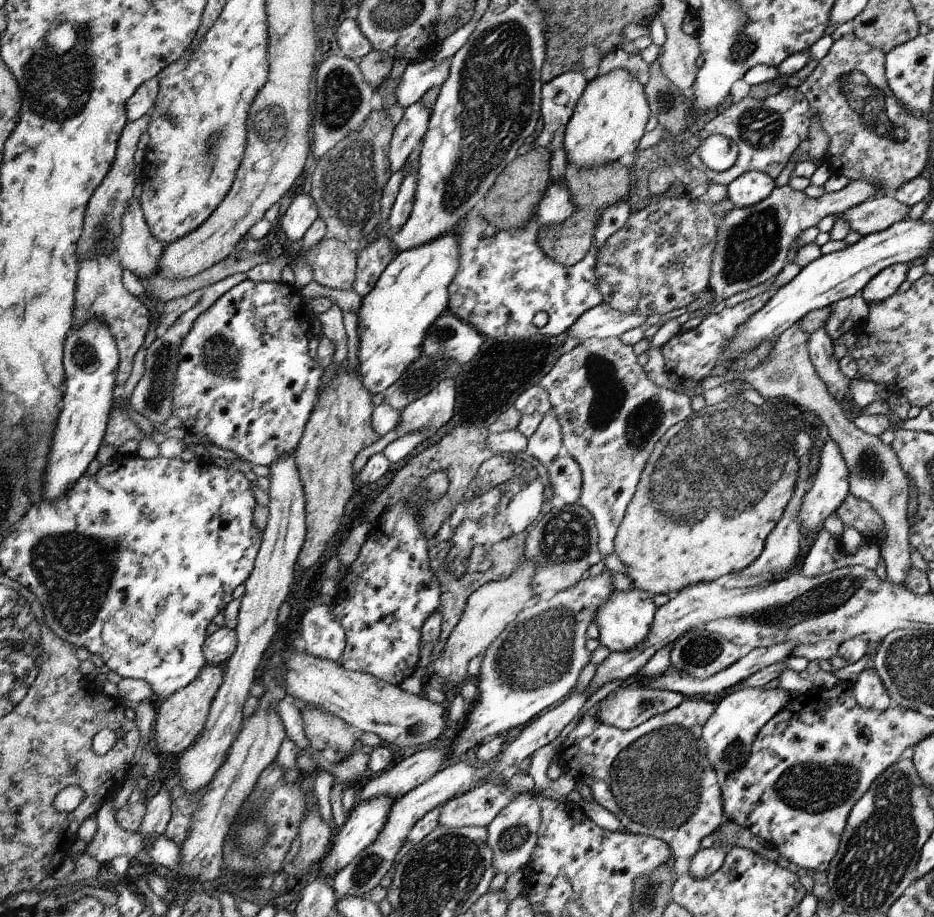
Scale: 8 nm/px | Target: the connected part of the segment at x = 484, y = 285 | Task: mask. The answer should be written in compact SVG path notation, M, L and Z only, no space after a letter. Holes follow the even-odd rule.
M551 181L547 189L544 189L543 197L538 201L533 217L525 224L525 227L517 229L499 229L492 226L481 214L470 211L459 224L459 269L455 279L451 280L448 287L450 302L447 310L456 315L466 324L471 324L483 336L524 336L524 334L544 334L544 336L558 336L570 330L577 318L588 312L592 307L602 303L602 293L597 286L598 278L594 269L598 264L599 248L609 239L611 234L620 230L631 215L629 201L617 200L609 207L599 212L595 226L595 236L592 237L591 248L586 256L575 265L565 267L552 260L539 247L539 230L548 225L563 223L575 213L572 202L572 194L567 183ZM538 312L546 312L548 322L542 328L534 325L534 316Z

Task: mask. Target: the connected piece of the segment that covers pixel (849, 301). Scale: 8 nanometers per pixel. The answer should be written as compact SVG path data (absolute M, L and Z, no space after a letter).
M860 294L843 298L841 301L832 303L829 307L831 315L825 324L825 331L833 342L836 342L844 334L842 323L846 318L852 318L855 329L860 324L866 324L866 320L868 320L869 306Z

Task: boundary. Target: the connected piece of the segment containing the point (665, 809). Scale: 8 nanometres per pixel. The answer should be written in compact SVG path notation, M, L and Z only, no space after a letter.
M688 698L684 699L676 708L669 710L661 715L653 716L635 726L631 729L619 729L609 724L604 724L602 721L597 720L597 712L599 709L598 704L592 706L587 712L584 712L575 728L567 736L556 750L556 754L566 750L572 752L572 758L568 760L571 763L571 768L566 771L572 771L590 790L592 791L593 800L596 800L600 806L604 806L606 810L610 810L618 820L623 823L626 831L634 835L653 836L654 838L663 840L668 846L671 847L671 854L679 861L684 858L692 858L699 852L700 842L709 834L716 832L717 828L724 822L723 802L721 797L721 787L718 780L717 772L713 769L711 762L706 754L703 729L705 728L708 720L710 720L714 709L717 707L718 699L712 698Z

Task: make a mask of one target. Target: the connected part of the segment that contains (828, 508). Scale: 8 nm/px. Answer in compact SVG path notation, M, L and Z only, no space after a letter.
M830 440L819 448L821 452L820 467L816 473L812 488L806 491L806 494L803 496L799 512L801 533L803 534L806 530L813 530L815 532L815 536L817 536L820 529L824 529L824 520L826 520L832 512L836 512L838 510L841 502L846 498L846 496L848 496L850 488L850 469L844 460L839 444Z

